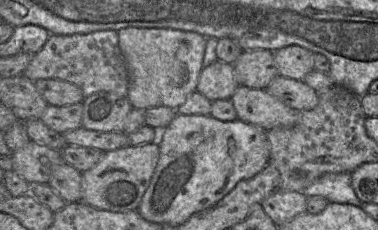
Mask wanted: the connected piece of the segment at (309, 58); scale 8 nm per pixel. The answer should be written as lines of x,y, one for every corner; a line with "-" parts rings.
290,45
274,51
273,55
279,75
303,80
309,72
315,70
313,53
298,45

